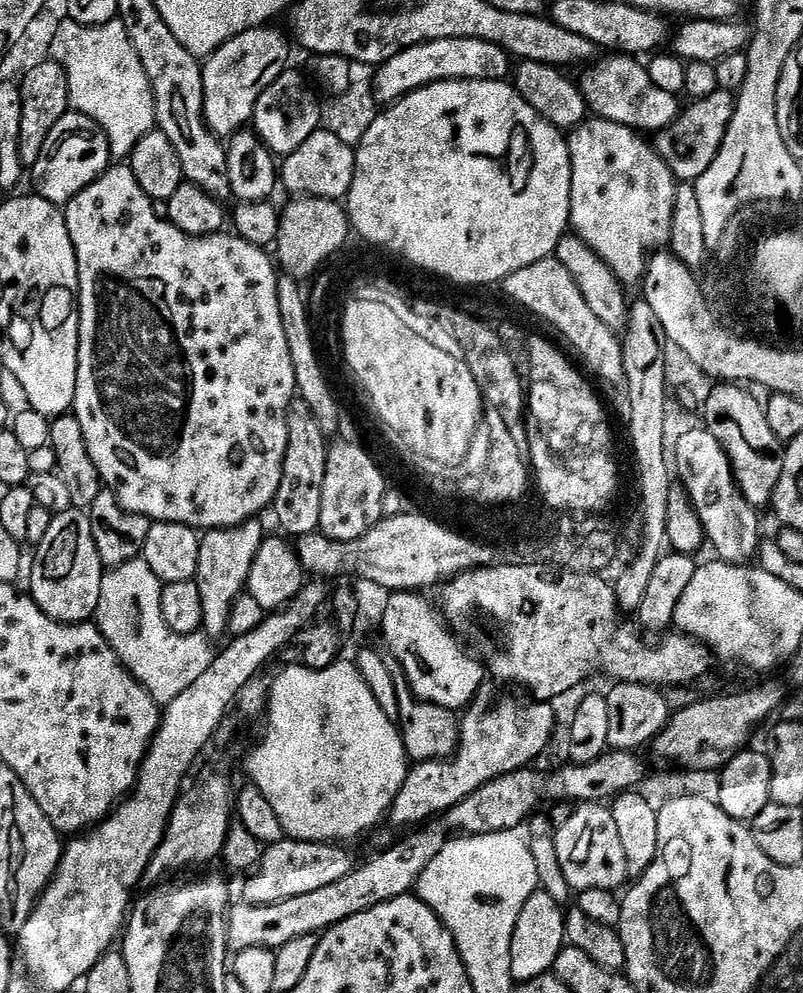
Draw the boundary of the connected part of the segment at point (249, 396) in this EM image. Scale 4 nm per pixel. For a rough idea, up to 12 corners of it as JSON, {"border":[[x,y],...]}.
{"border":[[131,167],[63,209],[72,403],[150,521],[273,507],[294,362],[267,251]]}

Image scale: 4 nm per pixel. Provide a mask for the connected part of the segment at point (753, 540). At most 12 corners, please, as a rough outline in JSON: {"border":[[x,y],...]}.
{"border":[[707,428],[674,441],[674,472],[730,564],[759,553],[761,513]]}

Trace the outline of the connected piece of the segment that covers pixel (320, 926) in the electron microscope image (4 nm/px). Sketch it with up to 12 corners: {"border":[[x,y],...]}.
{"border":[[508,772],[346,878],[233,903],[228,947],[277,949],[407,896],[460,834],[510,832],[544,780]]}

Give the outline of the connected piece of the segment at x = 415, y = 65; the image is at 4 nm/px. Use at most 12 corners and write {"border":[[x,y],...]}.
{"border":[[442,38],[403,48],[375,69],[387,106],[439,80],[502,80],[494,42]]}

